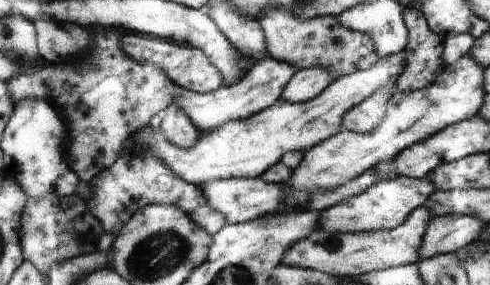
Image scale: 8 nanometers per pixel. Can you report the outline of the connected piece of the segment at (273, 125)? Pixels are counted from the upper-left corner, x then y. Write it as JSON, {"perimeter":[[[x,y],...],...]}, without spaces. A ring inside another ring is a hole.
{"perimeter":[[[404,50],[392,57],[379,58],[368,69],[356,70],[334,79],[330,86],[306,103],[288,103],[280,98],[274,106],[259,111],[243,120],[224,123],[218,131],[208,131],[200,137],[200,143],[190,149],[182,149],[170,143],[160,131],[152,125],[136,133],[136,145],[148,155],[158,155],[168,167],[172,167],[184,181],[205,187],[206,183],[224,178],[257,178],[272,166],[278,165],[283,155],[291,151],[310,151],[328,138],[339,134],[343,129],[343,117],[347,111],[368,99],[374,91],[385,89],[403,71],[405,67]]]}

